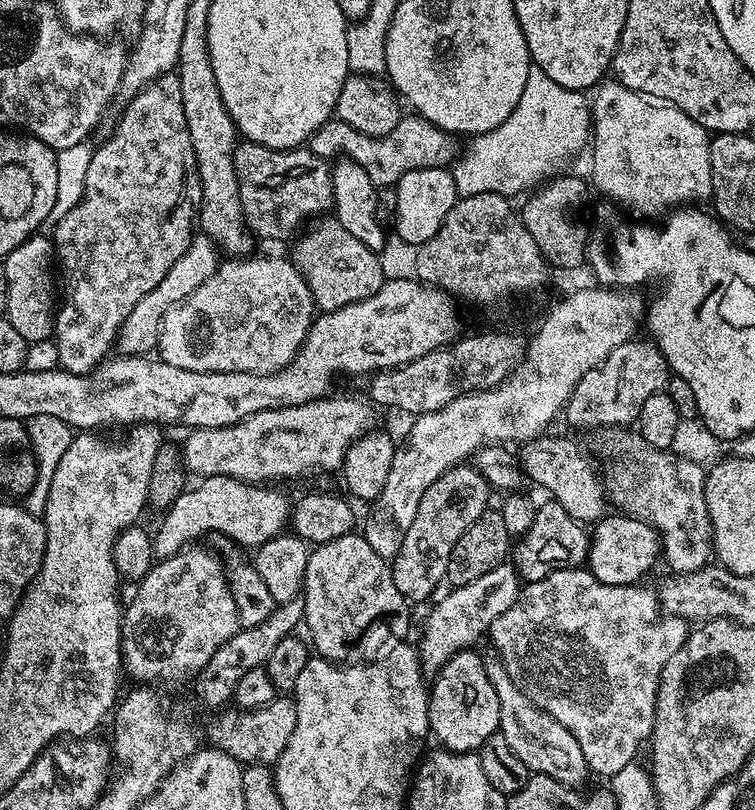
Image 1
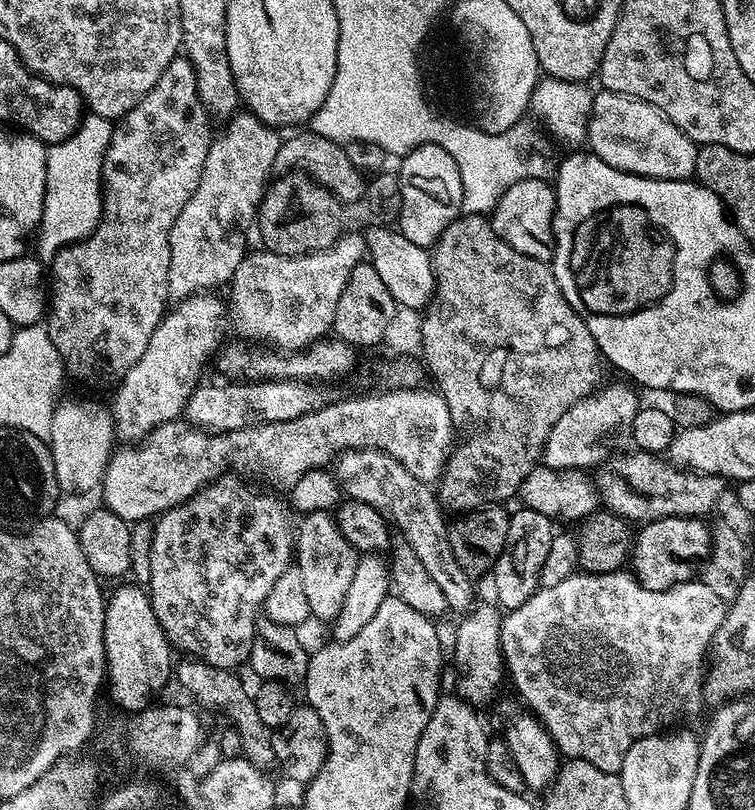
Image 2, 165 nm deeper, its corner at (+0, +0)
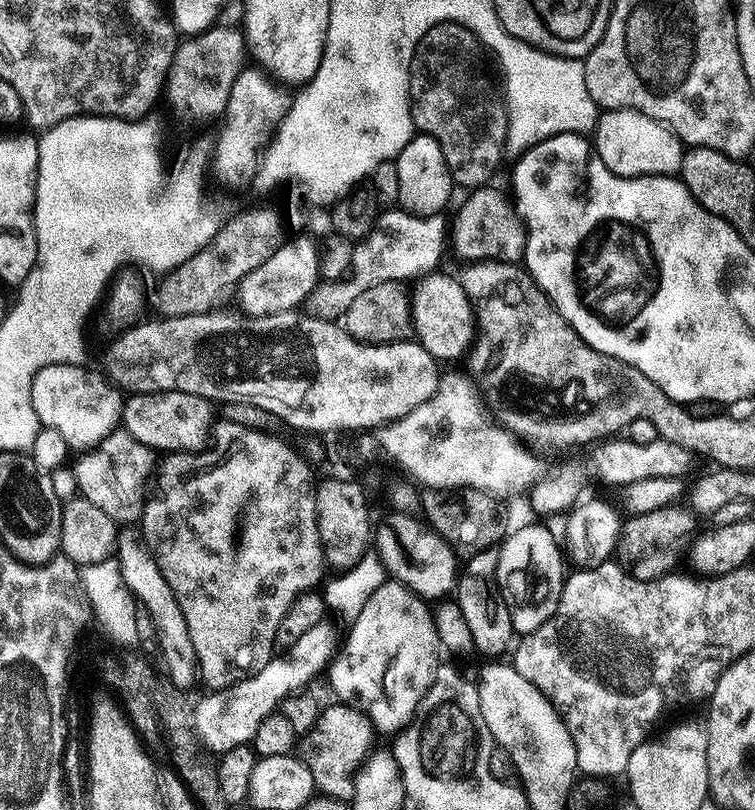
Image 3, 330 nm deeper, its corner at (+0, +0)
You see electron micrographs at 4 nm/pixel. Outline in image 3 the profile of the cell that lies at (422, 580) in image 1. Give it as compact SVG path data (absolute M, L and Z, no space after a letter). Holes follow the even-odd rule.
M477 260L465 263L463 267L464 273L459 273L458 279L462 290L466 290L469 300L472 302L472 315L474 317L474 339L470 345L470 351L466 356L466 361L468 360L466 372L472 383L482 393L483 399L486 401L486 407L494 417L495 423L510 433L510 422L506 422L504 416L502 416L504 408L512 408L512 410L516 410L516 412L520 412L524 416L538 418L538 428L540 428L542 422L552 422L552 424L558 424L558 430L574 430L576 422L588 420L588 412L586 412L586 388L582 384L582 378L580 380L576 380L576 378L570 380L570 378L572 378L572 358L590 358L592 356L592 348L564 321L562 314L552 305L548 295L537 286L535 278L516 262Z

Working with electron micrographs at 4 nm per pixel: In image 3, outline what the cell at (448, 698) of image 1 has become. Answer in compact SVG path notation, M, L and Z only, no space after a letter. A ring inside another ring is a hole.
M495 547L482 550L478 554L467 557L468 569L459 573L454 589L454 601L462 610L462 616L470 626L473 634L473 646L477 653L484 656L500 656L507 653L514 644L514 633L510 614L506 610L504 600L496 585L498 570L498 551Z

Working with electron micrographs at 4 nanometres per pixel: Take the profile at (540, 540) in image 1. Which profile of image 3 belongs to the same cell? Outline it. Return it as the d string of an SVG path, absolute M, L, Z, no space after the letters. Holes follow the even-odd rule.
M669 506L650 510L650 514L628 516L621 523L620 540L616 543L614 556L625 572L639 580L657 580L669 575L675 569L672 567L675 566L679 556L681 559L682 551L693 539L698 522L697 517L687 507L676 507Z

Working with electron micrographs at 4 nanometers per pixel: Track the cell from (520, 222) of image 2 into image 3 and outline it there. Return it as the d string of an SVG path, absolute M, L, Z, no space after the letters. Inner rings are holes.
M492 187L471 189L465 195L468 197L461 202L456 217L450 220L450 248L453 248L461 256L461 261L523 261L526 235L524 222L516 213L515 203L507 195L504 197L498 189Z

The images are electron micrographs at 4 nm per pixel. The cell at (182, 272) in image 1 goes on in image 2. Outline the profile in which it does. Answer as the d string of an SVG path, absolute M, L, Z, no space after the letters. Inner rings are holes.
M247 110L228 117L224 128L213 139L198 190L182 206L182 214L170 230L170 278L168 299L179 302L196 293L211 293L219 284L227 285L243 262L248 245L248 223L253 223L258 205L274 172L274 158L282 136Z

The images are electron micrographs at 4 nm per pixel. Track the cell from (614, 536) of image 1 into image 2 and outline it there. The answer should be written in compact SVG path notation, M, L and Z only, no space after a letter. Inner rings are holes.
M674 516L645 523L632 541L630 571L637 582L646 590L670 590L693 579L712 550L712 533L704 522L700 518Z

